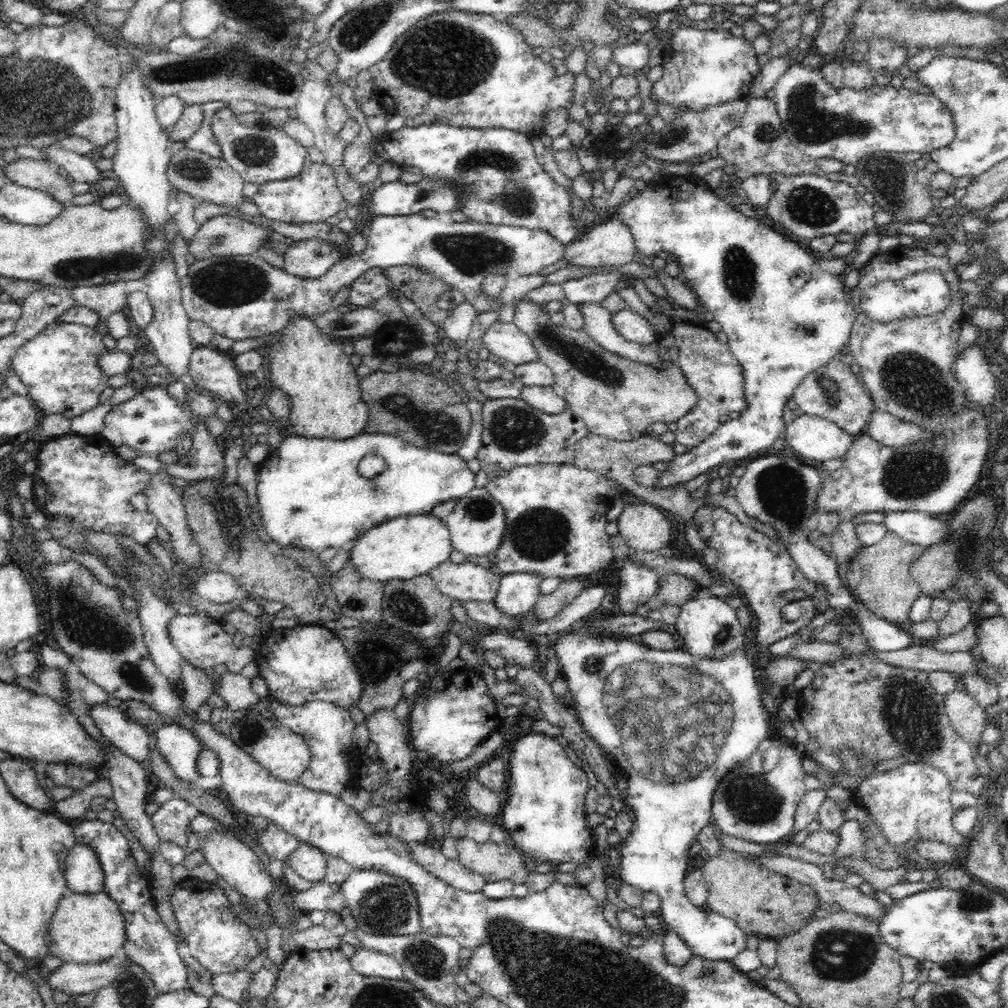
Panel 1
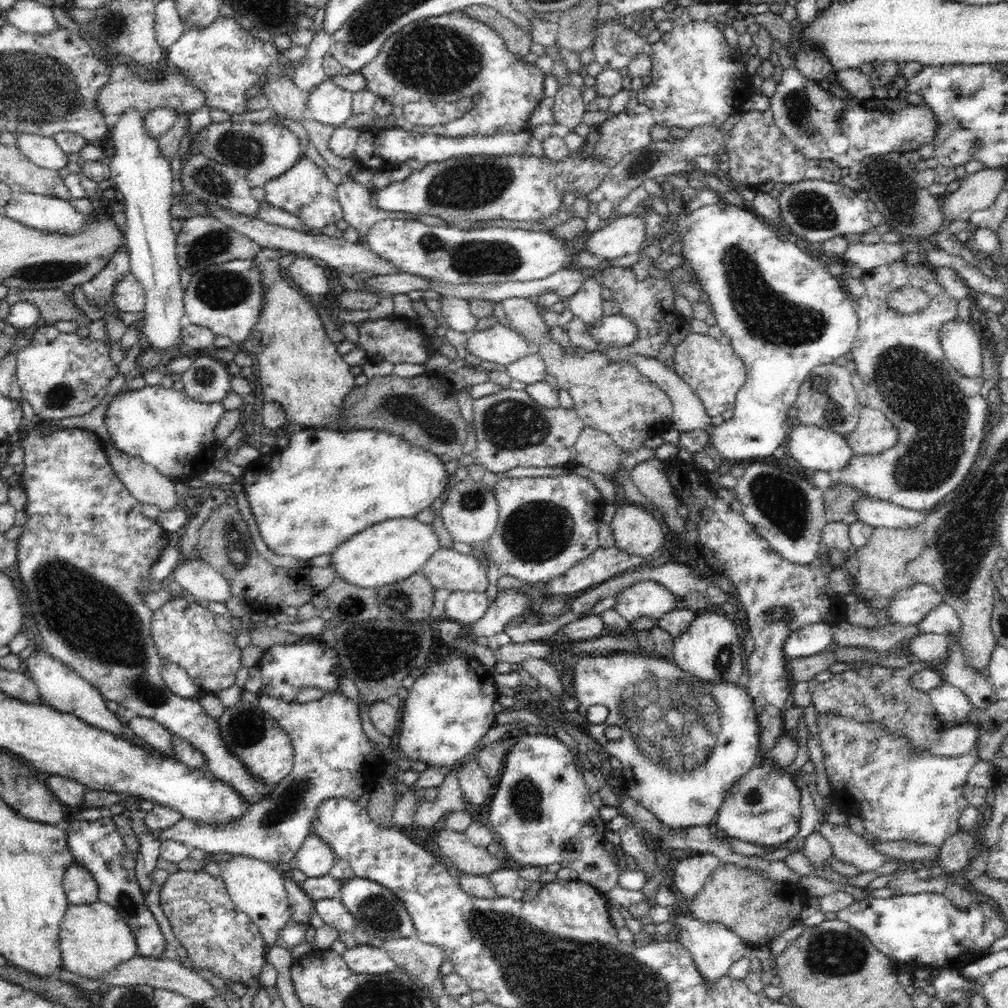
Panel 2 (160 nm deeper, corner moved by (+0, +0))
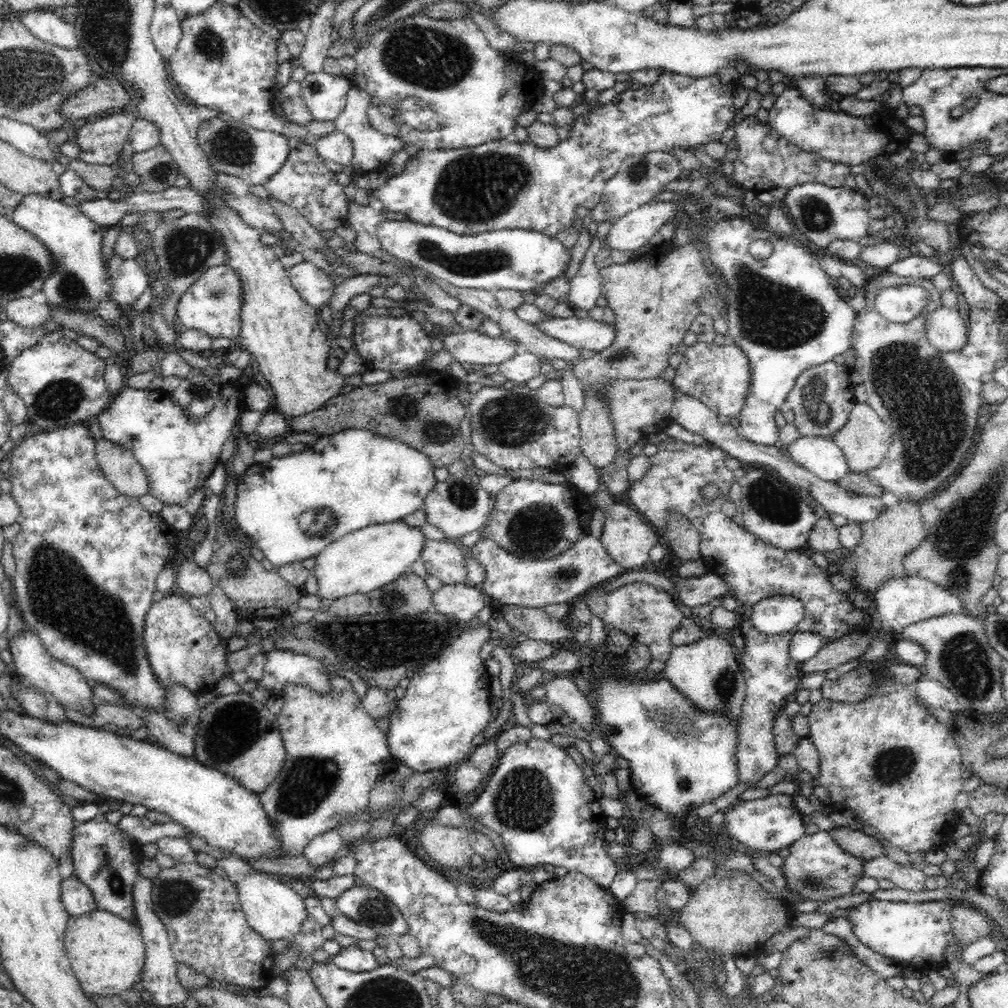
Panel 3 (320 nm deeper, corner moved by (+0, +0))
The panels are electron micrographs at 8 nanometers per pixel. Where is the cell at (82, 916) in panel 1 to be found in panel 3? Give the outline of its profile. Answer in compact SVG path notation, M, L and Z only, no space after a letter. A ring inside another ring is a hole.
M96 908L67 922L65 947L69 963L89 996L114 996L139 987L145 966L145 944L140 929L121 916Z

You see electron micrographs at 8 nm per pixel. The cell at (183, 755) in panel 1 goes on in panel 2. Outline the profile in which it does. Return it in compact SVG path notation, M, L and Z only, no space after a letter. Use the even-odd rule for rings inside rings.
M135 716L128 720L128 728L131 729L131 732L136 734L138 738L145 740L149 746L153 747L155 750L160 750L161 754L168 757L175 758L175 748L172 748L172 739L174 739L174 734L159 722L155 720Z

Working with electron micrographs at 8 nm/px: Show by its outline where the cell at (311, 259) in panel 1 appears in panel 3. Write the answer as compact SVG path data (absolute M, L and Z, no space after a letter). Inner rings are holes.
M303 261L288 269L292 286L300 293L302 300L312 308L320 308L334 294L333 277L326 274L311 261Z

